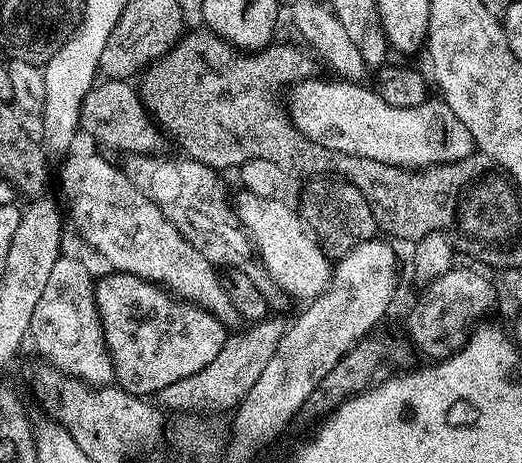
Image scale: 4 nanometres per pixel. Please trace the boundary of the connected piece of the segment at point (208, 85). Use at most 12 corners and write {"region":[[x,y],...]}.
{"region":[[189,29],[139,75],[187,157],[257,158],[293,179],[324,166],[276,82],[313,77],[280,41],[241,52]]}

